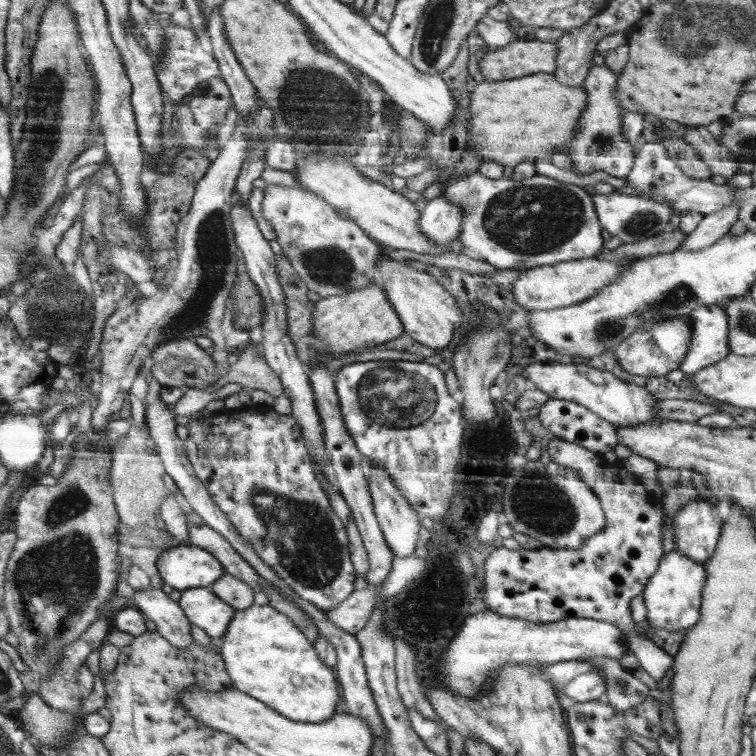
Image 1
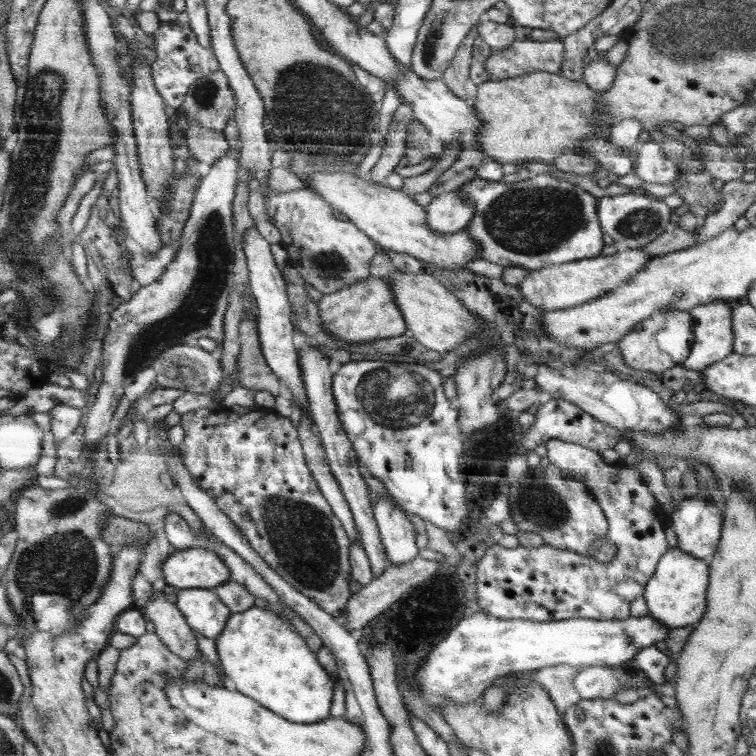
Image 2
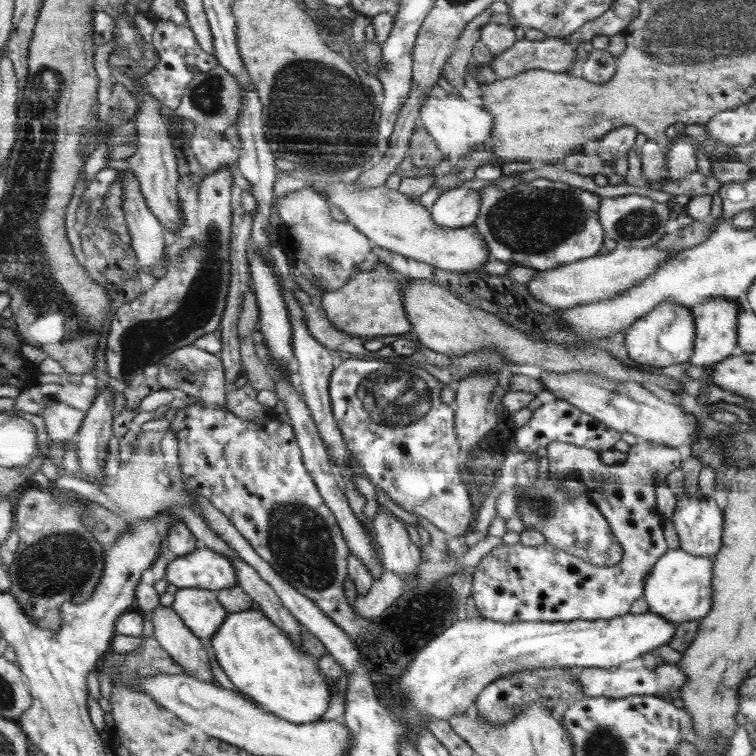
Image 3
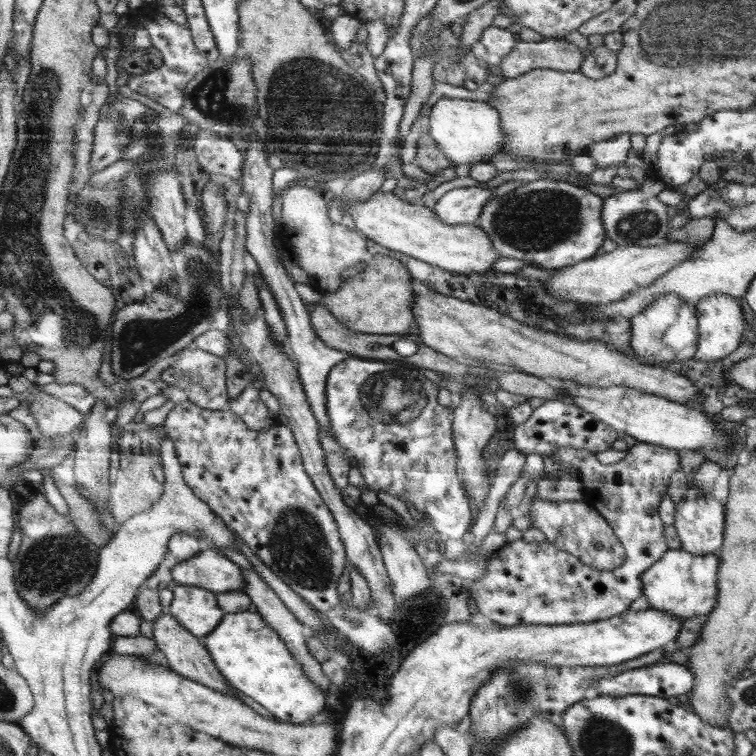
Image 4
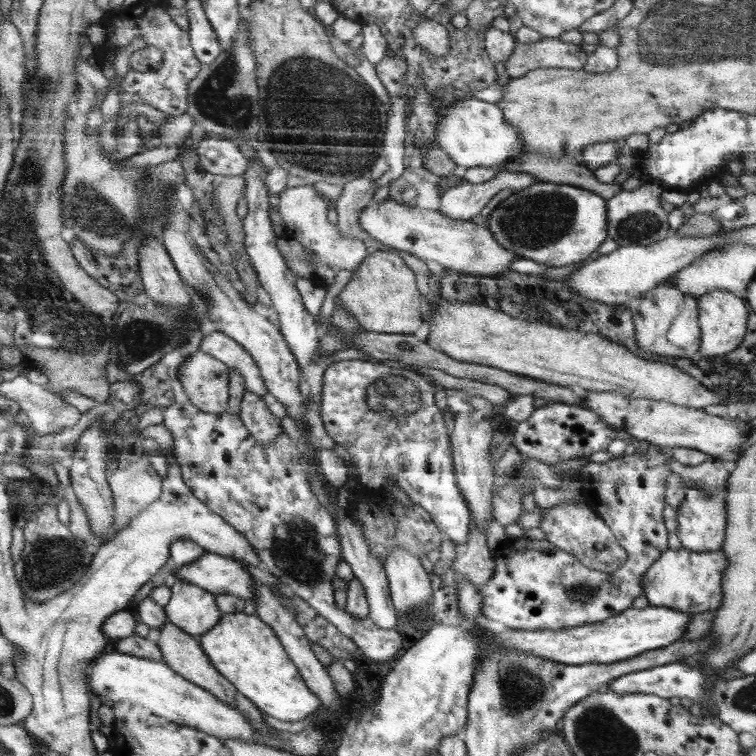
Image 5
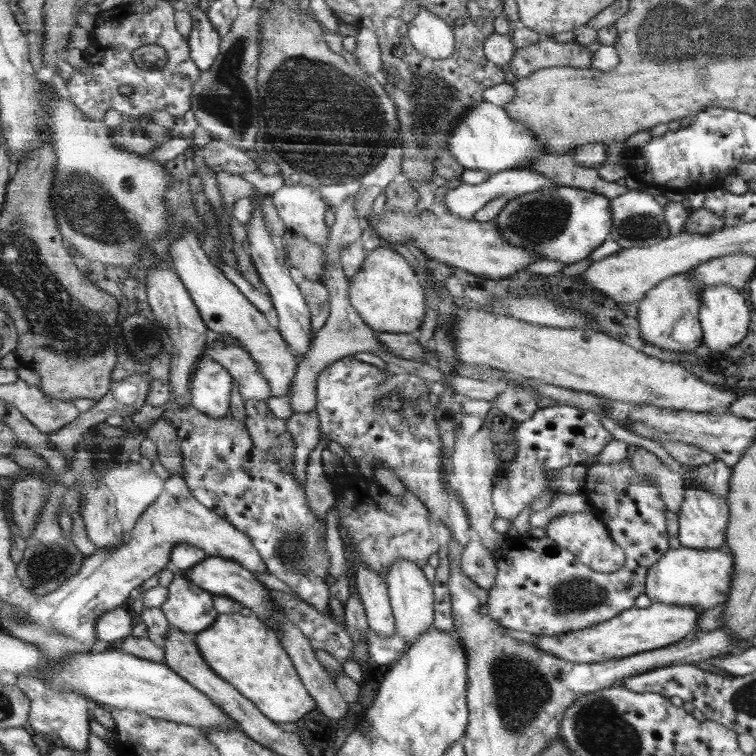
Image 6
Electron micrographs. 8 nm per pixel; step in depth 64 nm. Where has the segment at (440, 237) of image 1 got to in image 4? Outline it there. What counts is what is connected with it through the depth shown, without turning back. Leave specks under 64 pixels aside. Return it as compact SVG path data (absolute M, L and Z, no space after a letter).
M480 186L454 188L434 204L434 212L450 225L476 224L495 190Z

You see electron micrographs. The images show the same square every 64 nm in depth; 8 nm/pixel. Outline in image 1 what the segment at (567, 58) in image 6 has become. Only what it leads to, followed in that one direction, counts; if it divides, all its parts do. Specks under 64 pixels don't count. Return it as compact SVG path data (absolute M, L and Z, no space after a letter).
M517 38L514 42L500 48L489 48L486 54L478 59L479 69L486 81L507 81L526 77L530 74L552 73L557 70L558 44L540 40L524 40Z

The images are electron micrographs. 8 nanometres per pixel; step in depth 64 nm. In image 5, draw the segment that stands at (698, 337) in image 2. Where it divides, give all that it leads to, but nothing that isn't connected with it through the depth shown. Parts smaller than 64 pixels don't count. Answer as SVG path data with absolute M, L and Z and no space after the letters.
M714 289L711 293L697 298L700 314L701 346L698 356L709 357L731 353L745 338L748 332L748 303L742 296L726 289Z

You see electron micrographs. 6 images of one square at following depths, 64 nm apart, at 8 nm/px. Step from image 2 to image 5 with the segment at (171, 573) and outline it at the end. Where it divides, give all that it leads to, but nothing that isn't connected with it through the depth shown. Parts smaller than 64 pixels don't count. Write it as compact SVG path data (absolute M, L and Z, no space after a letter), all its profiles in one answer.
M206 553L192 565L176 570L179 580L194 584L216 595L233 595L241 600L255 600L253 578L234 558Z

